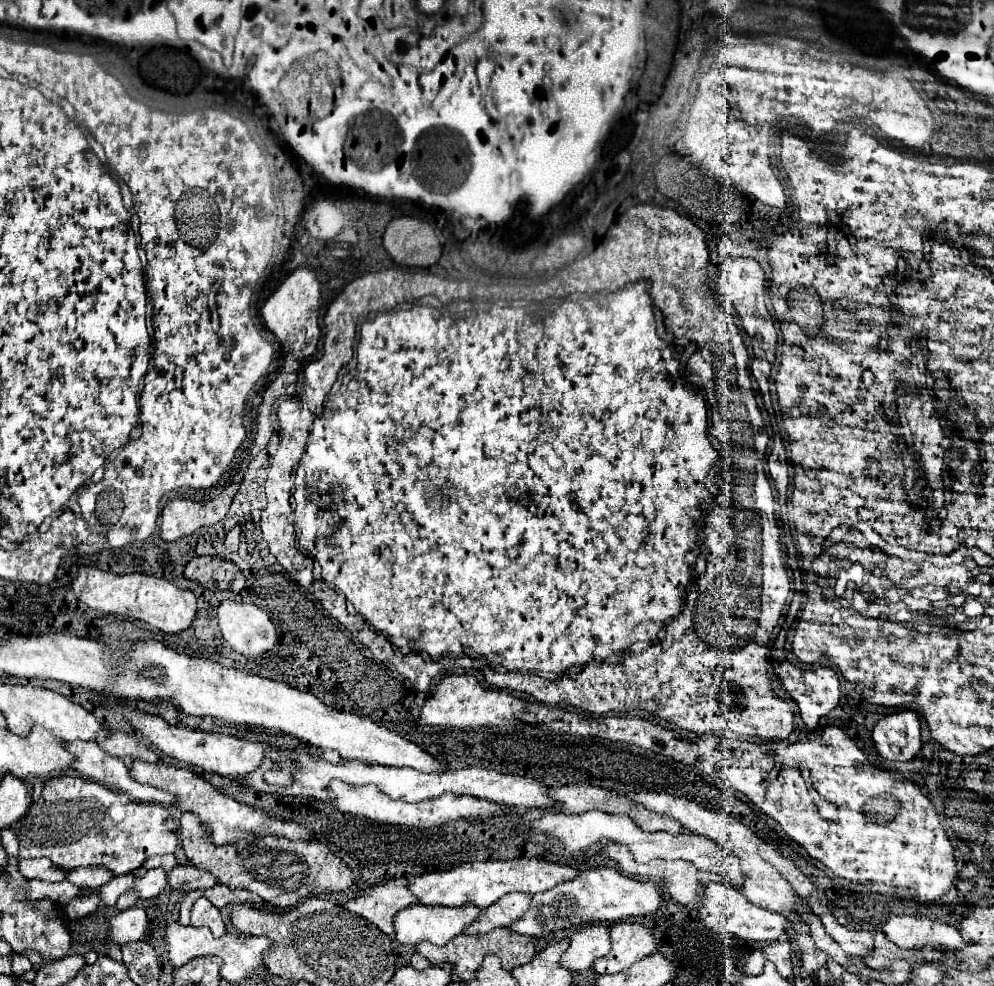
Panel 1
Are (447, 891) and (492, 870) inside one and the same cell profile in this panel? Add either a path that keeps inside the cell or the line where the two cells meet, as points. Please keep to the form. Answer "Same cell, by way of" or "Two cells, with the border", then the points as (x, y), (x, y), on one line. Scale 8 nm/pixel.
Same cell, by way of (472, 883)

